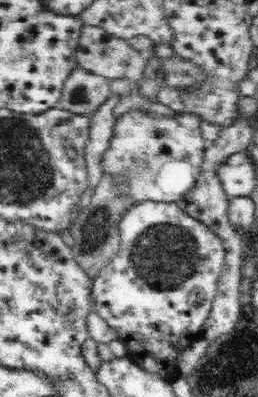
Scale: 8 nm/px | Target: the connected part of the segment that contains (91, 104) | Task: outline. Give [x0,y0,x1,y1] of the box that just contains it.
[56,68,112,116]

